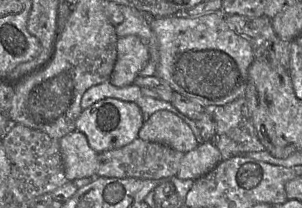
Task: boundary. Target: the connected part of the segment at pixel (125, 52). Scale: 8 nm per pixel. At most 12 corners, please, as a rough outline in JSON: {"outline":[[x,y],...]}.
{"outline":[[135,35],[118,38],[110,76],[115,87],[132,85],[149,60]]}

